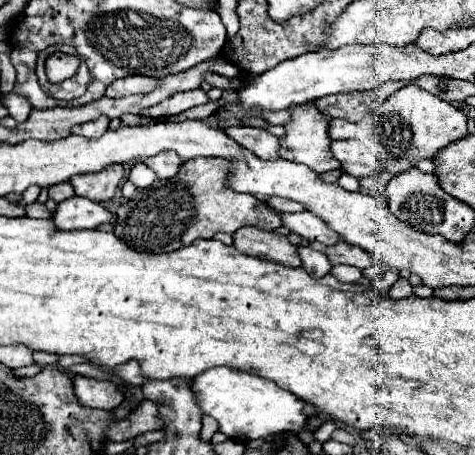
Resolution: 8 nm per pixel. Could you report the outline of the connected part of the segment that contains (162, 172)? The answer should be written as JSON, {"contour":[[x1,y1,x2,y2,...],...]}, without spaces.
{"contour":[[163,151,163,153,155,155,155,157,145,159,145,165,151,167,157,173,159,179,171,179,177,173,177,169,179,169,181,163,183,161,173,151]]}

